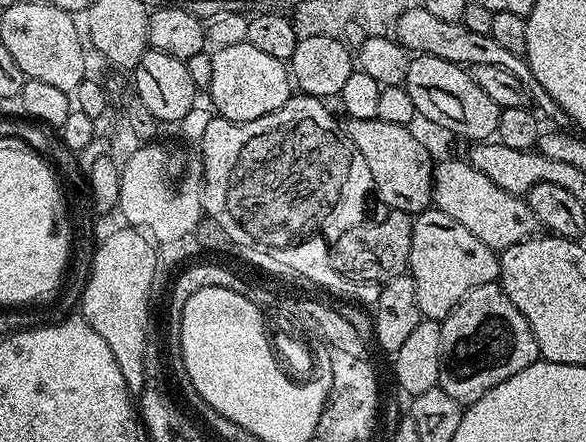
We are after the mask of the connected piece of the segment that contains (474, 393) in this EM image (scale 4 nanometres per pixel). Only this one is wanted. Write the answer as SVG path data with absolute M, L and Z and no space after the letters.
M501 283L476 286L441 321L440 378L438 387L463 406L476 402L492 386L512 378L539 359L536 338L520 310L504 294Z

